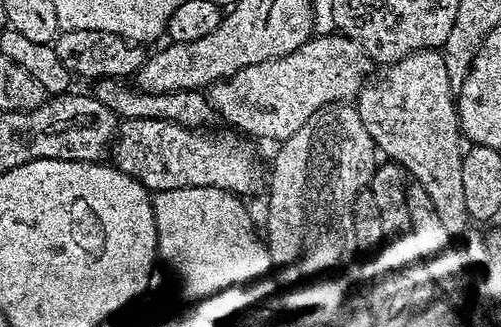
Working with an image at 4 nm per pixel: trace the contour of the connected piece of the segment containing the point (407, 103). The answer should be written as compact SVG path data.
M437 48L416 50L414 54L406 54L404 58L397 59L388 70L386 78L374 77L361 87L361 92L355 99L359 116L367 132L371 132L378 151L386 159L394 160L403 167L406 175L413 178L412 181L421 186L427 196L431 196L431 204L435 204L435 212L439 212L439 220L450 236L464 235L471 217L467 210L466 194L463 193L463 135L461 123L457 121L455 88L447 76L445 55Z

